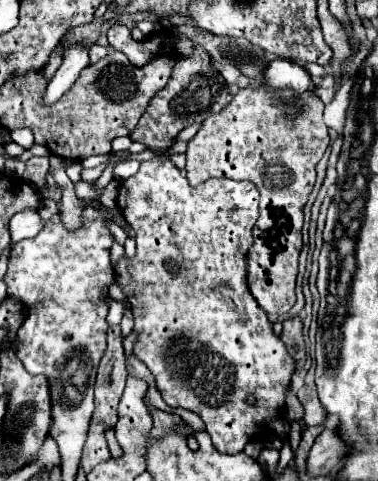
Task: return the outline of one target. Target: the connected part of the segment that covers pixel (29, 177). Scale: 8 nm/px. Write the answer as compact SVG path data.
M32 157L26 163L26 171L22 175L22 179L26 183L30 183L36 189L42 189L46 185L46 173L50 169L50 161L46 161L46 157Z

